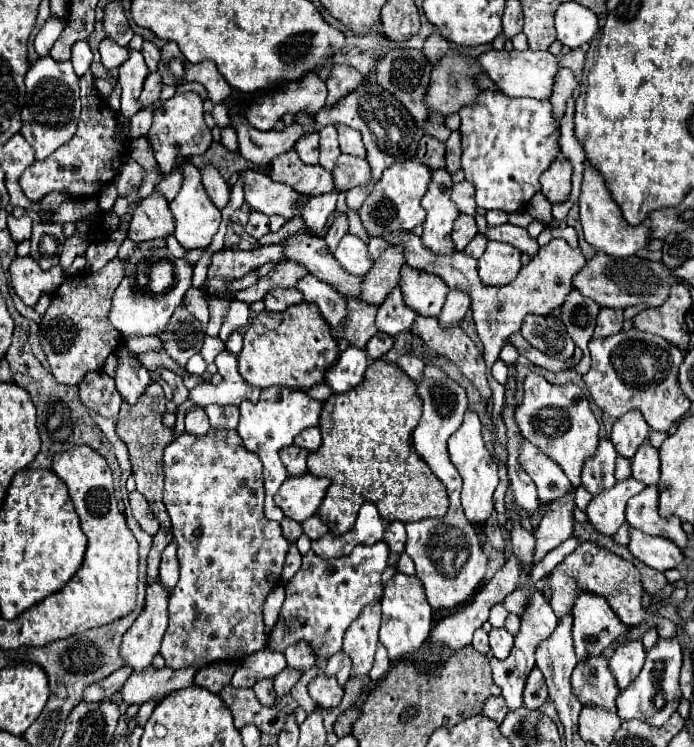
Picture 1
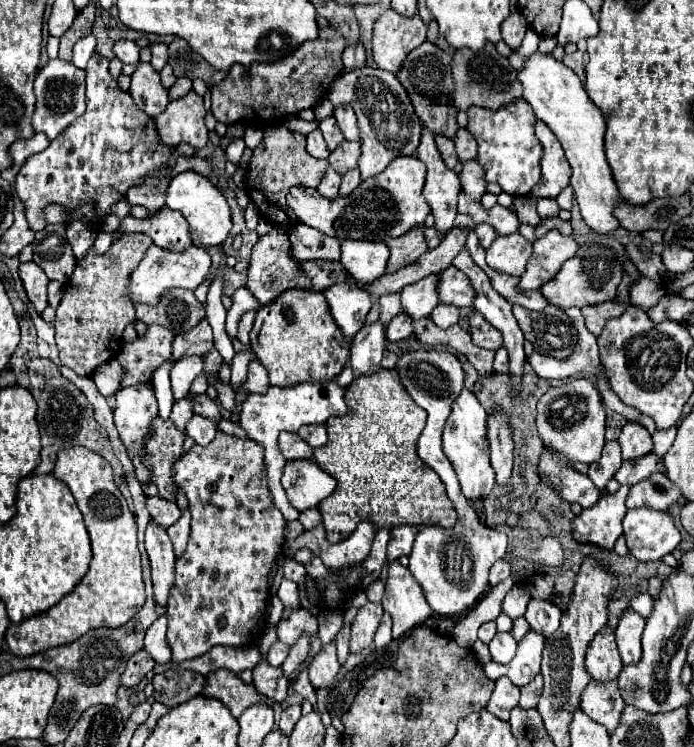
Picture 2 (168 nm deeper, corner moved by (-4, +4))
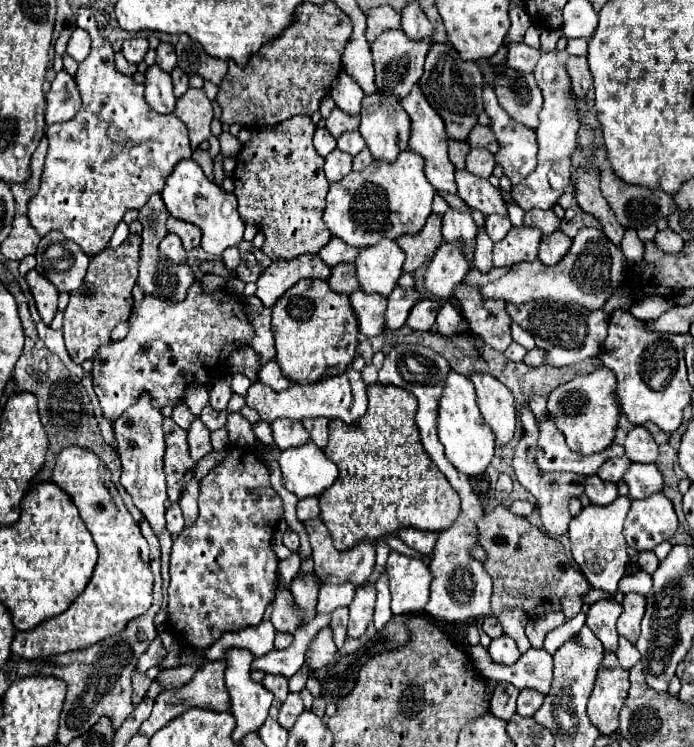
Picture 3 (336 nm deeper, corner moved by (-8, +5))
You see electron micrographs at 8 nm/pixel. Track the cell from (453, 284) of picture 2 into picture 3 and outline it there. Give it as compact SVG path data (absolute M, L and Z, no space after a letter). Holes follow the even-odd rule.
M583 228L573 238L571 250L555 266L543 266L539 260L535 260L509 268L493 268L487 274L481 274L477 268L471 268L463 284L479 288L479 292L491 300L505 300L515 304L531 300L549 300L561 304L579 304L585 310L595 310L601 308L625 280L625 268L627 260L623 252L599 228Z

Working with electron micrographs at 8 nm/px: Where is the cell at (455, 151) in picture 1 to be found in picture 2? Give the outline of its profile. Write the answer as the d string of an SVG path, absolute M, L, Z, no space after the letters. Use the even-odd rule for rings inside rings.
M459 129L459 133L455 135L453 141L455 141L455 151L461 161L477 157L477 141L467 129Z

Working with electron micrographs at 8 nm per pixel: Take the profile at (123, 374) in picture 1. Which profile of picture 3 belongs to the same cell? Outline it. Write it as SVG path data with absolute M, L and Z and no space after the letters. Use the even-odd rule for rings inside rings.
M139 396L119 420L115 420L115 438L117 438L117 454L123 464L121 484L127 488L127 492L133 498L133 504L141 510L145 520L151 524L153 532L159 536L159 532L165 532L165 474L163 474L163 454L165 454L165 442L163 442L163 414L159 408L151 404L151 396Z

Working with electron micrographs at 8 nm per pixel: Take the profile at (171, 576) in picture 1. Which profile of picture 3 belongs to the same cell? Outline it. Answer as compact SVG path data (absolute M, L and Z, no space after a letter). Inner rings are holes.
M191 480L179 500L179 506L185 516L185 528L195 524L195 520L197 520L197 494L199 494L199 484L195 480Z

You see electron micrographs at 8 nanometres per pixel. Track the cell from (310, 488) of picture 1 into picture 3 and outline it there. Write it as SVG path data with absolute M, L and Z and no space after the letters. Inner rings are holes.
M313 442L283 450L279 466L283 472L283 486L297 498L321 496L339 476L337 466L327 460L323 450Z

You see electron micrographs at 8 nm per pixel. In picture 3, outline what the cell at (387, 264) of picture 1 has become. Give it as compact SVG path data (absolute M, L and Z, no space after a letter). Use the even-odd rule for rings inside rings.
M431 214L427 224L417 234L403 234L395 240L399 248L405 252L403 272L415 272L421 264L427 264L441 240L441 216Z

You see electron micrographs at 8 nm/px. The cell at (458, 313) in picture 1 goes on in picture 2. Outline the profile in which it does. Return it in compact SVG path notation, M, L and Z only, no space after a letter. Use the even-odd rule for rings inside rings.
M439 303L433 309L431 319L433 319L433 323L439 329L447 329L447 327L451 327L451 325L455 325L459 321L459 309L457 307L451 307L451 305L445 305L445 303Z

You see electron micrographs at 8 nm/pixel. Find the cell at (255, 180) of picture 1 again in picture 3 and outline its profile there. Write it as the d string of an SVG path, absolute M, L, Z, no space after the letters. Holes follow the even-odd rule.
M405 150L393 164L371 162L365 170L349 172L341 182L333 182L325 198L323 222L331 236L337 236L351 246L373 246L383 238L395 240L401 234L419 232L431 216L433 196L435 188L431 188L425 178L423 158Z

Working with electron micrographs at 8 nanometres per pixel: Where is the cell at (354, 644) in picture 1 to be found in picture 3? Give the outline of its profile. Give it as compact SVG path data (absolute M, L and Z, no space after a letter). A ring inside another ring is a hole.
M357 586L355 598L349 604L351 616L349 616L349 626L347 634L351 638L361 638L367 630L367 626L373 622L375 614L375 586Z

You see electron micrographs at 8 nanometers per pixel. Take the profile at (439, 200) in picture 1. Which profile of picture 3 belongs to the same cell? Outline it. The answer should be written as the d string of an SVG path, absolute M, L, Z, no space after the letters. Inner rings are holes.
M413 86L413 90L409 92L409 96L403 98L403 108L407 110L407 114L411 116L411 140L409 140L409 148L417 154L421 154L425 158L425 176L429 180L429 184L437 190L437 192L449 192L449 194L455 194L457 188L455 188L455 178L453 178L453 172L455 172L455 166L451 164L449 156L447 156L447 132L445 132L445 126L443 126L443 120L441 116L431 108L431 104L427 102L427 98L423 96L423 92Z

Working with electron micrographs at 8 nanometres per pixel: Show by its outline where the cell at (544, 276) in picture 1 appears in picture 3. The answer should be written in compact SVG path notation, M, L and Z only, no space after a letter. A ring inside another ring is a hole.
M555 230L553 234L549 234L547 238L541 240L539 260L545 266L553 266L569 252L569 248L571 248L571 238L565 236L561 230Z

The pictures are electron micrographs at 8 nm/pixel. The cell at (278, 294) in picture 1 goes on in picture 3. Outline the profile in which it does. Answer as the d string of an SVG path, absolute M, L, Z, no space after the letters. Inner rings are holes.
M303 254L295 260L273 260L257 278L255 296L265 304L273 306L291 286L303 278L323 278L327 280L331 268L321 262L319 256Z

